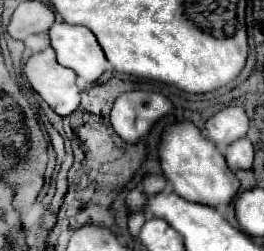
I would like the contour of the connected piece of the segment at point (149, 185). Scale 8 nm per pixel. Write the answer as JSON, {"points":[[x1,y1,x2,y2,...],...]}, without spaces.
{"points":[[148,175,142,181,142,185,144,185,144,193,146,195,156,195,156,193,160,193,160,191,166,189,166,179,160,177,160,175]]}

